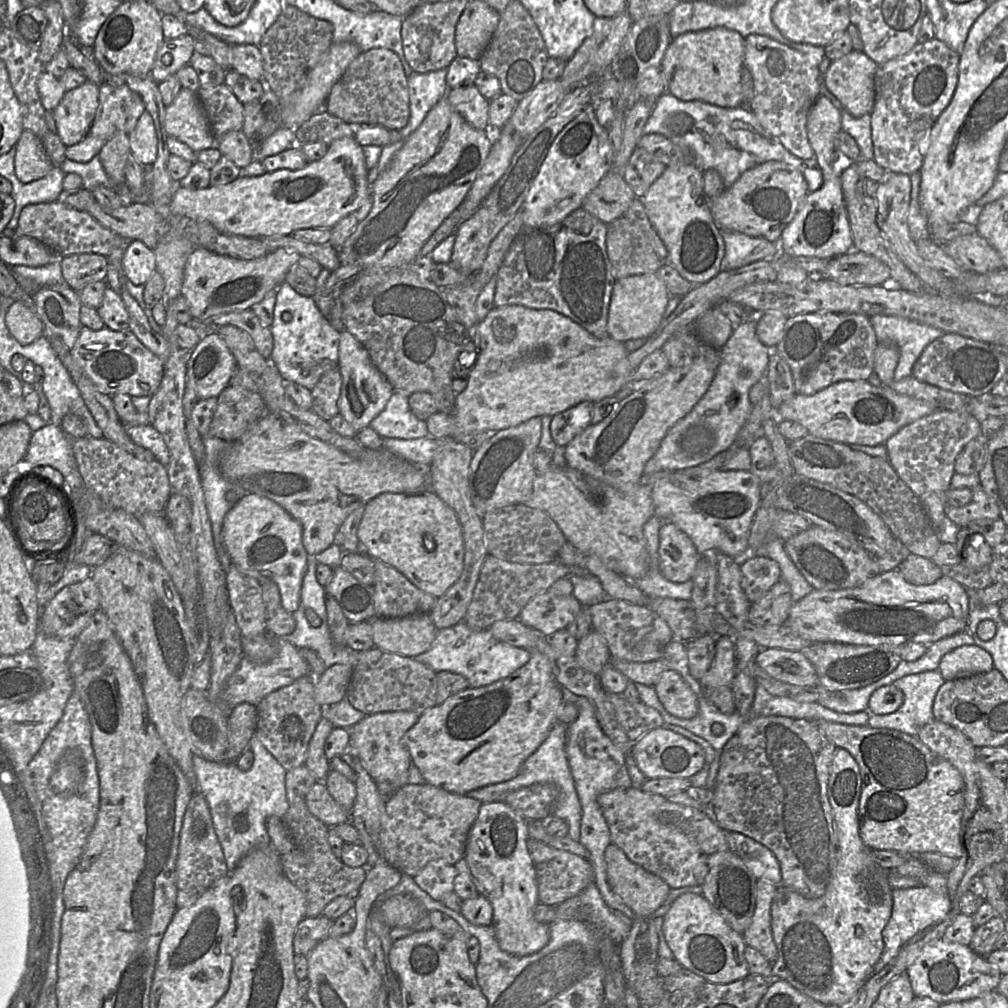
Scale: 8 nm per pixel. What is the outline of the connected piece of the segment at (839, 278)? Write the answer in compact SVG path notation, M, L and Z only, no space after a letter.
M857 250L829 259L820 276L843 286L882 286L891 279L885 263Z

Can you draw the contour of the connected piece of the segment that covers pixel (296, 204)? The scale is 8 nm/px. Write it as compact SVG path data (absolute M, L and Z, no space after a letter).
M343 137L329 145L322 159L299 170L280 169L262 176L239 177L228 184L200 190L179 187L173 195L170 210L174 217L206 220L220 232L250 238L291 236L301 229L331 229L342 218L358 210L370 195L367 174L363 147L354 139Z

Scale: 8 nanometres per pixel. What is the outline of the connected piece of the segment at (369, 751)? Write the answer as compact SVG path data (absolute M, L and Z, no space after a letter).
M410 711L382 712L365 716L349 728L349 750L357 757L376 784L389 782L397 791L408 784L411 757L404 746L404 734L417 722L420 715Z

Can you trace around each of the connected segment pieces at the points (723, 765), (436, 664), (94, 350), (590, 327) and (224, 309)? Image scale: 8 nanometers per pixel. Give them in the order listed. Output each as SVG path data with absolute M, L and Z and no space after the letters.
M742 636L734 638L736 650L737 671L731 683L736 712L745 718L745 721L738 732L728 740L724 746L720 756L720 767L717 773L715 787L713 788L713 800L711 806L711 816L716 823L725 831L738 832L748 836L755 841L763 844L777 858L782 876L782 884L784 887L797 892L805 898L813 899L821 897L834 874L835 859L836 859L836 829L833 819L833 811L828 798L828 781L830 776L830 766L838 747L836 747L826 736L819 730L816 724L812 721L804 719L793 719L781 716L761 716L751 715L751 708L754 701L755 690L757 683L752 676L749 675L749 664L753 663L760 647L753 641Z
M464 621L437 631L431 647L424 653L413 657L428 666L434 672L449 671L464 676L469 686L479 688L506 678L524 666L531 654L524 648L518 648L496 640L490 632L474 631Z
M82 326L70 353L97 389L109 396L152 396L160 387L164 361L147 349L129 330L112 331L107 327L93 331Z
M583 208L554 225L523 226L496 274L495 307L521 305L556 311L595 337L608 337L608 313L616 279L607 254L606 234L607 224Z
M195 247L185 264L180 296L185 299L193 319L198 321L210 321L222 314L250 309L270 290L285 282L288 271L298 265L301 257L294 250L277 249L263 257L244 260Z

